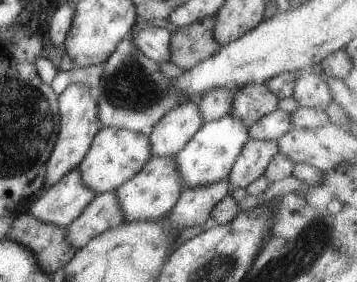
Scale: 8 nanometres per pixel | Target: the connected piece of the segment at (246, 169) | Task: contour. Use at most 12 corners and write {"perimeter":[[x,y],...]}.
{"perimeter":[[250,139],[229,173],[229,193],[264,175],[277,141]]}

